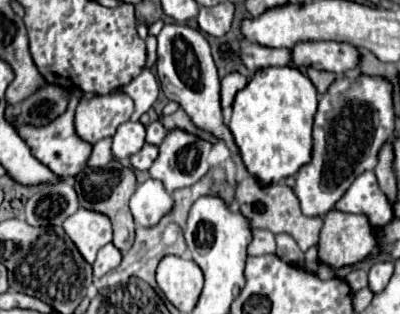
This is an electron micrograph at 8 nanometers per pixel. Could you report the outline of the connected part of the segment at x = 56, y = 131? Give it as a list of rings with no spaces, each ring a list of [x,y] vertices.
[[[73,89],[67,113],[63,117],[55,119],[51,125],[41,127],[45,131],[35,129],[35,127],[19,127],[19,135],[27,141],[27,145],[31,147],[31,153],[41,163],[45,163],[51,171],[55,171],[55,175],[61,175],[61,177],[75,177],[85,167],[85,161],[89,159],[89,153],[91,153],[91,145],[85,143],[83,139],[79,139],[75,135],[75,127],[73,127],[73,111],[75,111],[75,107],[77,107],[77,103],[79,103],[81,97],[83,97],[83,91]]]

